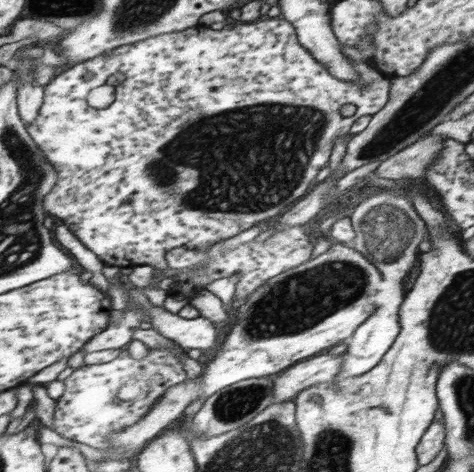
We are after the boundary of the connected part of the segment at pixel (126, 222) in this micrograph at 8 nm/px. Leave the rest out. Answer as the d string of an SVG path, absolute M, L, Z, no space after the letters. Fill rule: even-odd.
M275 17L251 23L238 21L231 28L219 29L219 31L195 26L181 33L163 33L149 37L145 41L122 45L108 55L101 54L83 63L72 64L51 84L44 86L45 97L41 113L39 113L40 117L33 125L28 126L35 143L41 147L47 161L59 173L55 189L45 196L45 209L73 229L77 237L89 249L97 253L106 265L130 268L138 265L152 265L161 270L167 269L166 257L170 249L184 247L203 250L217 241L223 241L253 227L257 221L279 215L281 209L285 209L289 203L305 195L317 171L323 169L327 159L330 159L331 147L334 147L337 137L345 135L351 123L358 117L373 116L383 108L390 97L390 77L367 66L365 61L357 62L349 59L349 63L351 63L351 69L355 69L355 73L359 75L354 81L340 81L339 78L331 76L326 65L313 57L309 50L298 41L294 26L283 18ZM115 73L122 73L125 77L124 81L116 86L116 100L107 109L91 107L88 102L90 91L105 85L109 77ZM345 103L351 103L356 107L355 112L349 117L343 117L339 113L339 108ZM237 213L251 213L251 225L237 225Z

